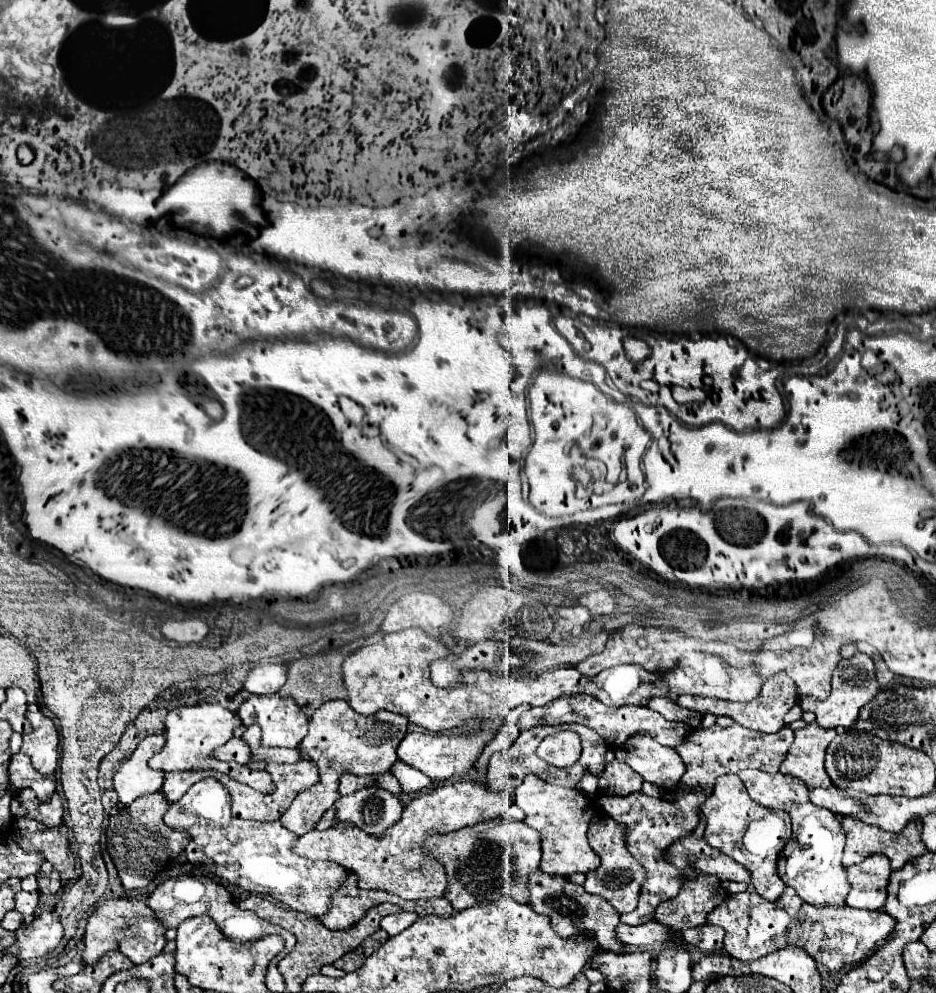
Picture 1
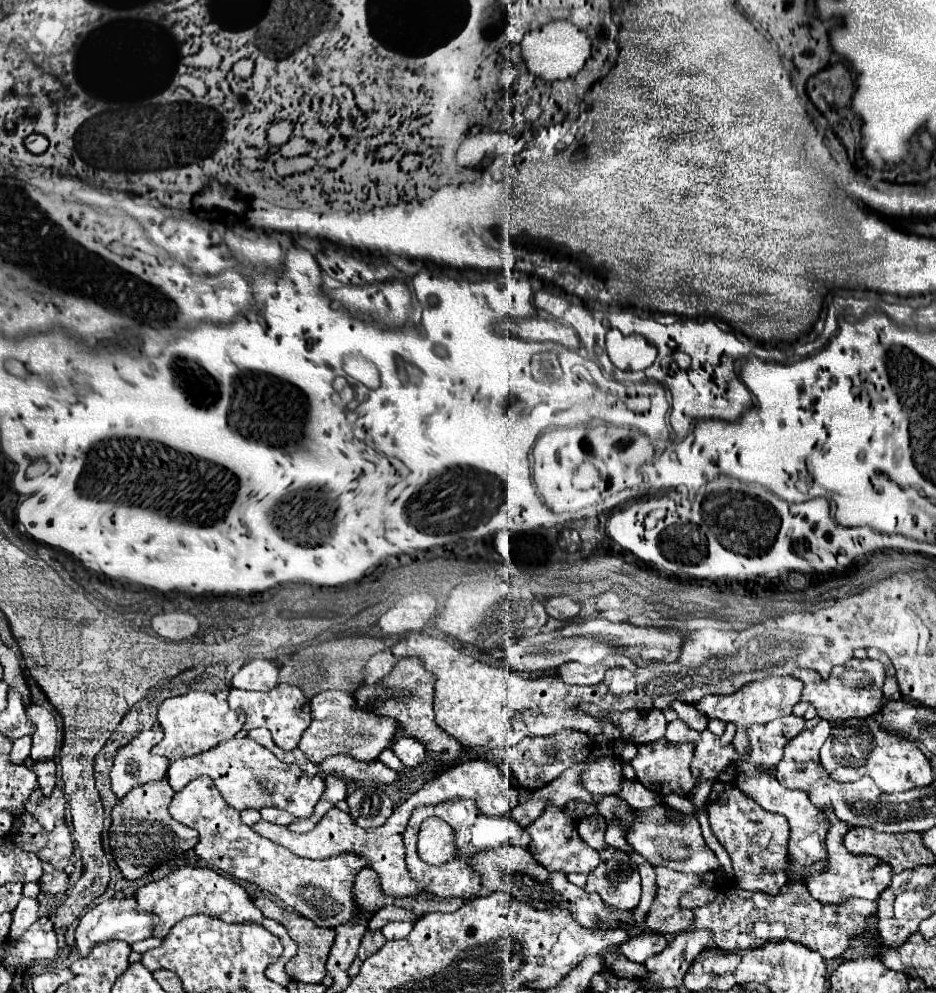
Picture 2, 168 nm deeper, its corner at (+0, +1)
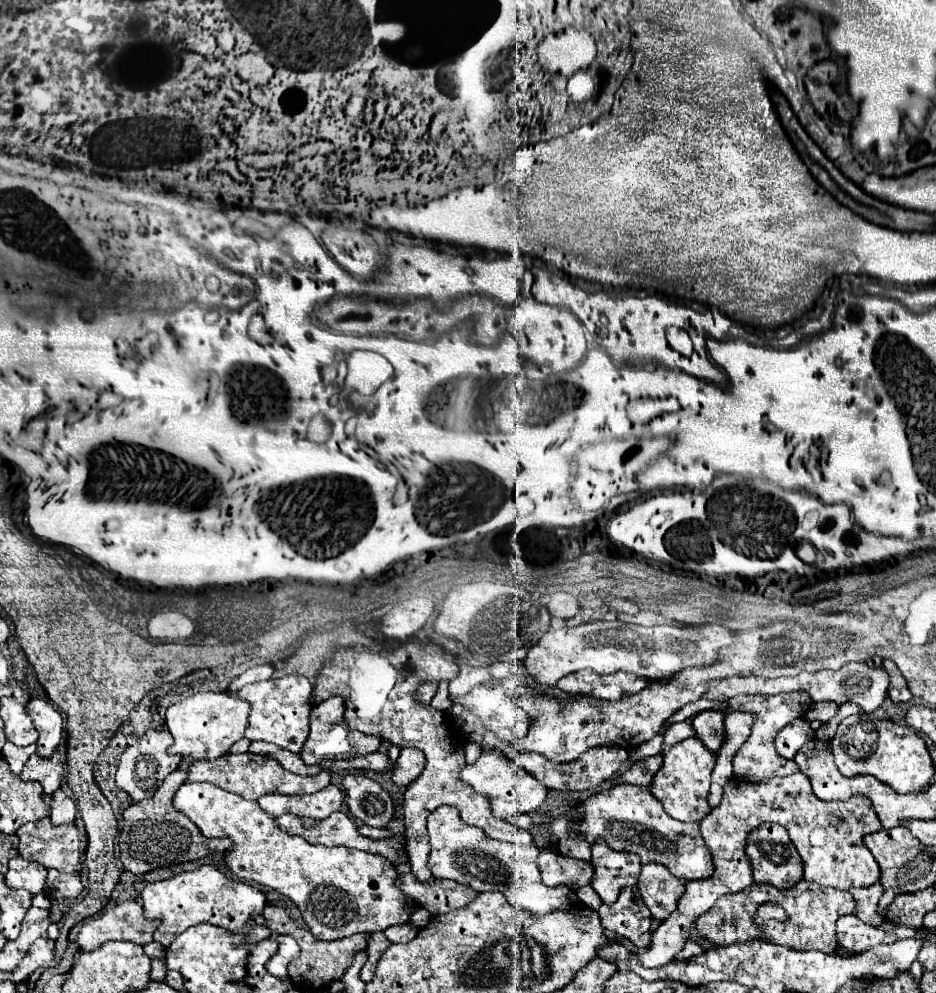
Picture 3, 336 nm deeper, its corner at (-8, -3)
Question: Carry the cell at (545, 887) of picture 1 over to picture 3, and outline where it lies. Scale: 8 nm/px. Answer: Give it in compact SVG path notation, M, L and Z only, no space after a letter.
M439 806L427 818L427 832L431 838L431 854L427 866L435 878L449 878L461 882L463 886L473 886L477 892L501 892L513 906L535 912L547 914L553 910L569 910L579 904L573 890L567 886L549 888L541 882L541 874L537 868L537 846L521 846L491 840L481 832L477 826L469 826L461 822L455 806Z

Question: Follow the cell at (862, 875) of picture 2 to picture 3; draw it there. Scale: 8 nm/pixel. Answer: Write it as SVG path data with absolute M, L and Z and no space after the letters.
M801 772L785 778L769 778L765 782L729 780L723 788L719 806L713 808L713 812L699 824L701 834L711 850L715 872L705 880L693 880L685 884L685 894L681 896L679 908L659 924L659 928L653 932L653 944L639 956L645 968L669 964L689 940L691 924L705 914L717 902L717 898L745 890L753 884L749 858L745 858L745 842L747 836L765 822L783 824L805 862L805 878L821 888L831 886L837 890L851 890L879 882L879 866L863 844L865 834L883 830L869 798L855 796L845 802L819 800L811 792L809 778Z

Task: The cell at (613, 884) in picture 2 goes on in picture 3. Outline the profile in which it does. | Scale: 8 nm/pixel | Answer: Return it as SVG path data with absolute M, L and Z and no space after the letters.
M605 844L593 846L593 882L591 886L605 904L613 904L625 886L635 886L641 870L635 854L615 852Z

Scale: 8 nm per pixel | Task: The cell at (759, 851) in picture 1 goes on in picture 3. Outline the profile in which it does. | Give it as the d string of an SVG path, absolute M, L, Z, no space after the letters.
M765 824L759 830L755 830L747 842L747 856L751 858L751 864L753 864L755 882L765 882L765 884L771 884L771 886L783 890L783 888L795 886L803 878L801 856L797 854L797 848L789 840L787 830L779 824Z

